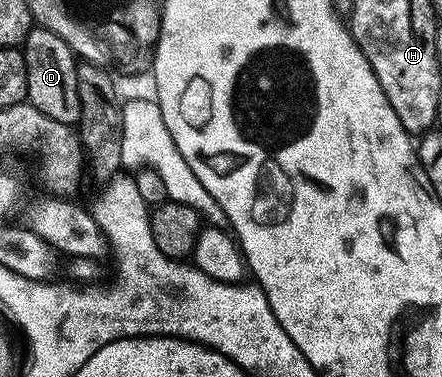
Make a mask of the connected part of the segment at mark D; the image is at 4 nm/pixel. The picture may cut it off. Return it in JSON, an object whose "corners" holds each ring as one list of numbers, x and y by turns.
{"corners":[[35,27,31,29,25,45,21,46,24,63,28,67,28,91,26,101,35,105,44,115,65,125,74,125,80,115,78,94,78,67,74,53,52,31]]}

